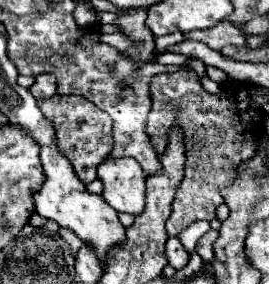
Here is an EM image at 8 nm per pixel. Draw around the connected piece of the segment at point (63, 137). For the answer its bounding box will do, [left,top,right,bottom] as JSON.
[39,95,113,183]

